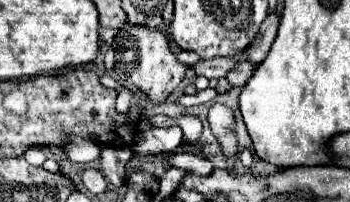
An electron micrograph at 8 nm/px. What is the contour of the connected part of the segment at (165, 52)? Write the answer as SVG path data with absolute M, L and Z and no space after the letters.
M128 21L118 31L118 37L114 41L114 51L116 51L116 65L114 65L116 75L128 83L134 83L146 95L150 105L164 103L168 99L168 95L180 85L180 81L184 79L184 73L188 69L188 65L180 63L176 59L176 55L170 51L166 35L162 35L156 29L130 25Z

